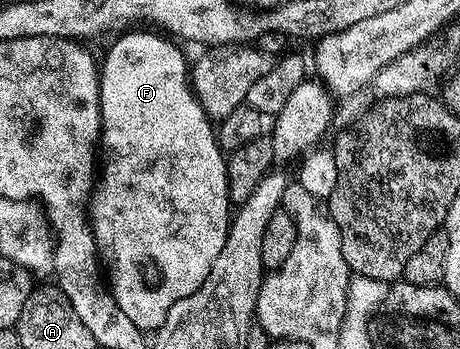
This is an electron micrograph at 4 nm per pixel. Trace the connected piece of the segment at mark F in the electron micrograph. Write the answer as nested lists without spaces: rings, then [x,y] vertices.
[[[126,32],[106,52],[106,57],[100,60],[100,75],[98,78],[98,105],[102,115],[102,130],[100,133],[101,147],[106,147],[106,161],[101,161],[100,171],[96,176],[93,193],[88,205],[90,227],[94,229],[94,241],[98,247],[101,263],[104,265],[104,276],[108,281],[114,301],[132,318],[132,322],[143,330],[157,330],[168,318],[168,310],[176,300],[188,298],[208,278],[212,270],[212,262],[224,250],[224,238],[228,238],[232,205],[228,194],[228,178],[226,177],[226,161],[221,148],[218,147],[218,137],[215,125],[212,123],[188,83],[188,60],[182,57],[182,52],[173,44],[173,39],[165,35],[157,36],[154,32]]]

